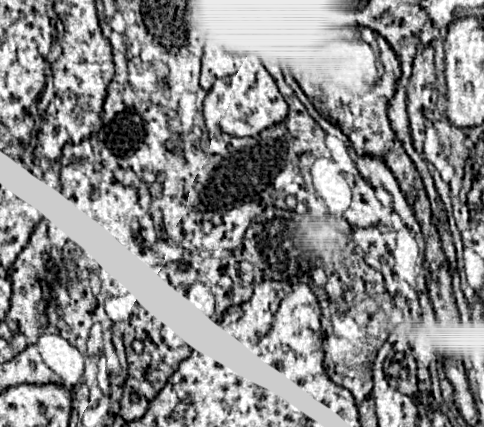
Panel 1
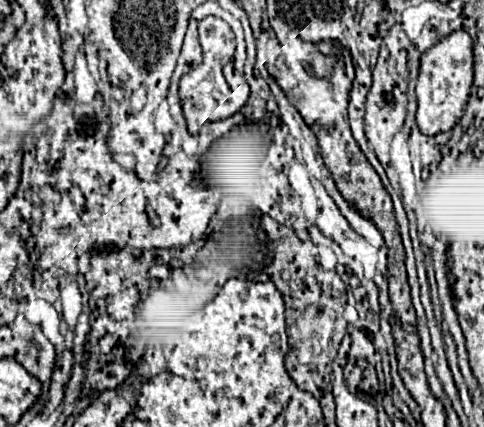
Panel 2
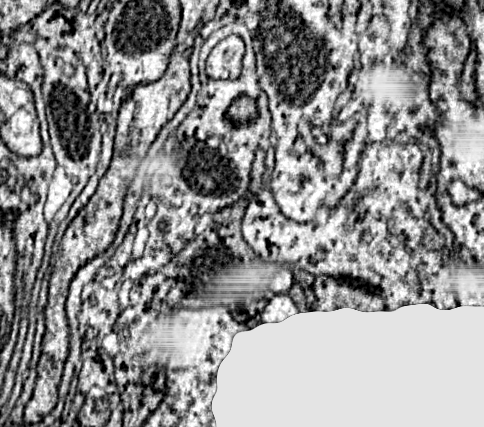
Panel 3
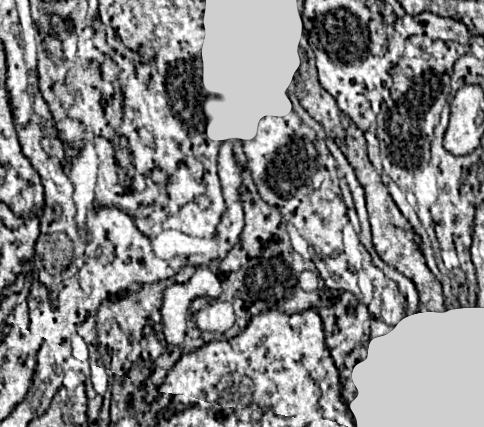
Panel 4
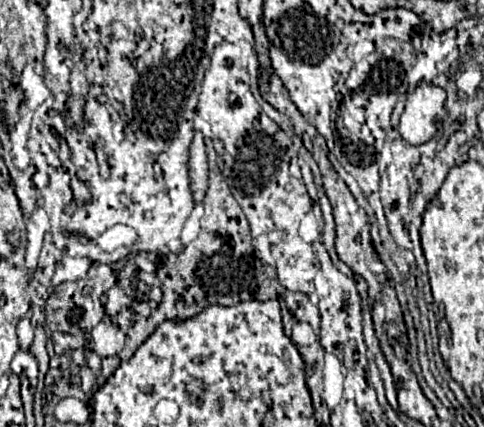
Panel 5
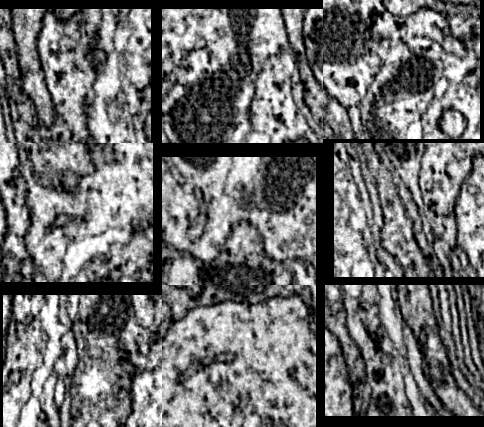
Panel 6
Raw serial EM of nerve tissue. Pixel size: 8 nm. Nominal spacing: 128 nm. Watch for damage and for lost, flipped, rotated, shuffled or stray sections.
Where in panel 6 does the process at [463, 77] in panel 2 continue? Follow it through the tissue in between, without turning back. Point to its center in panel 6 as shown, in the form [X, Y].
[454, 124]

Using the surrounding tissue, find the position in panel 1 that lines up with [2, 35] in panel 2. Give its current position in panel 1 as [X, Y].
[37, 43]

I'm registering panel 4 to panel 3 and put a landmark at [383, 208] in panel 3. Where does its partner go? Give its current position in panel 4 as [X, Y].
[103, 220]

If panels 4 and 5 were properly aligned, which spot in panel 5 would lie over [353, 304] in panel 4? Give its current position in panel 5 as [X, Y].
[309, 299]

